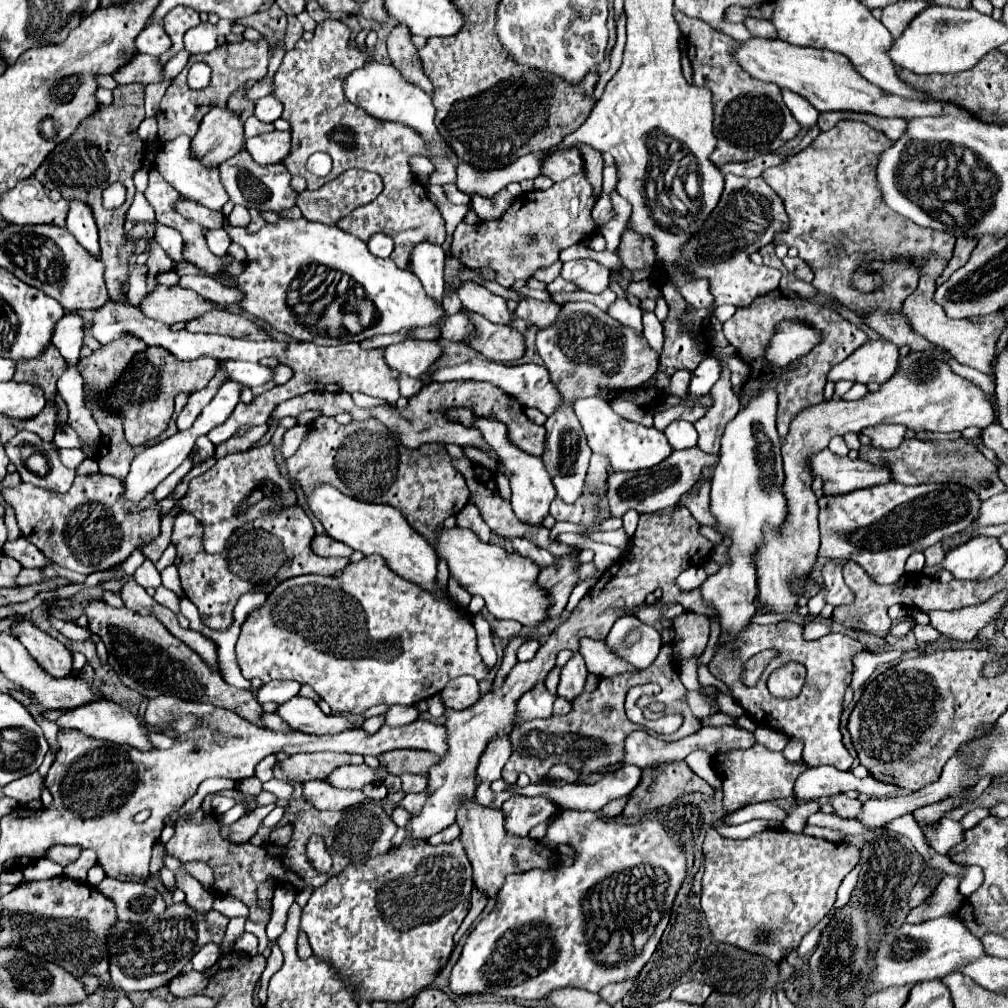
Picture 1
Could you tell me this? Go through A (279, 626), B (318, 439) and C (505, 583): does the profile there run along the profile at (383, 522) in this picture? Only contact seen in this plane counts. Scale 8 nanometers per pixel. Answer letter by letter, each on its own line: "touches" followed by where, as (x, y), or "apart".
A: touches (405, 577)
B: touches (372, 503)
C: touches (434, 551)

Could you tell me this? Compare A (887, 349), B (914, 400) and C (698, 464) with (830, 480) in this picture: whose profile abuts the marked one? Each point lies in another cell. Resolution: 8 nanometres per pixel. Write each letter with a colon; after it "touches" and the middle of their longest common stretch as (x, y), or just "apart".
A: apart
B: touches (808, 460)
C: apart

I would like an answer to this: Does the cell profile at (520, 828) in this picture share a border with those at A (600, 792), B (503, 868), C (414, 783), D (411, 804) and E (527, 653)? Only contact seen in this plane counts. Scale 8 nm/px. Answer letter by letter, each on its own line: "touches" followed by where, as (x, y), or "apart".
A: touches (541, 795)
B: touches (505, 831)
C: apart
D: apart
E: apart

